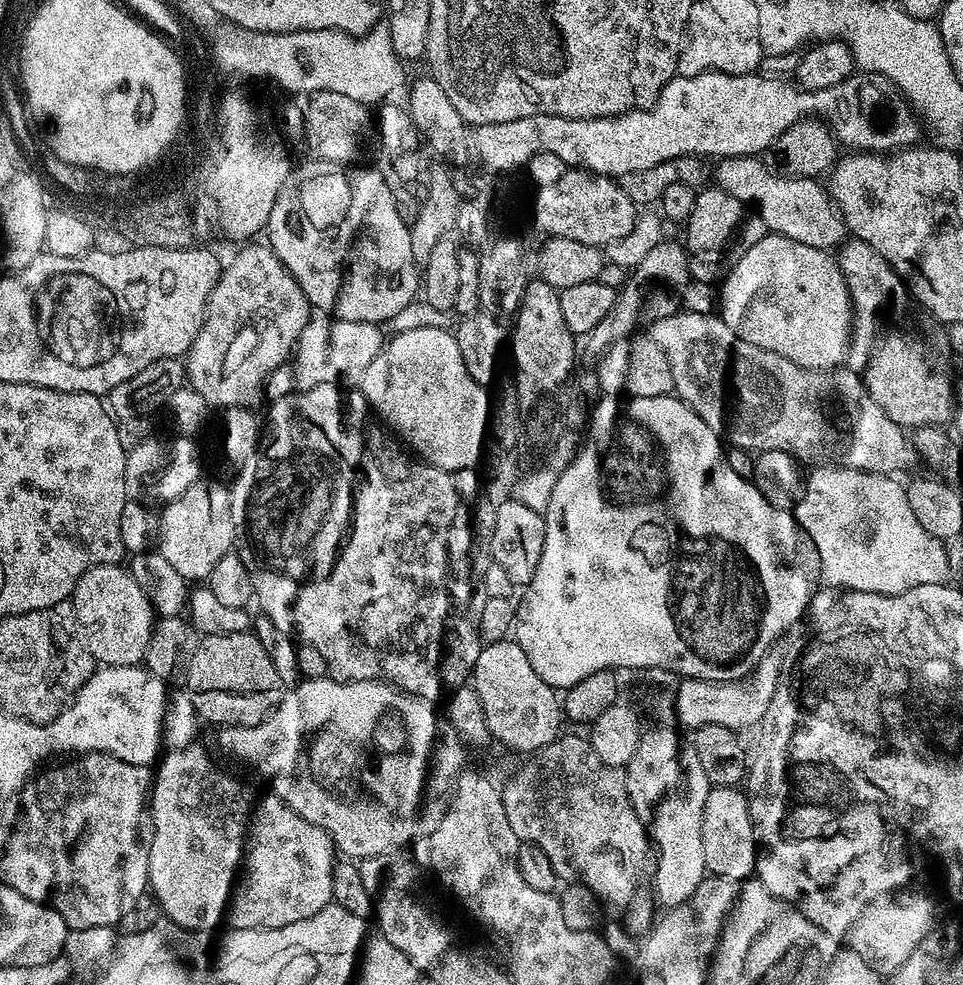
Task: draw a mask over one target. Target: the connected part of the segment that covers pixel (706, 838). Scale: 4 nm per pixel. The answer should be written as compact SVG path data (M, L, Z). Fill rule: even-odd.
M709 787L706 794L706 810L702 810L702 850L706 854L706 869L713 876L721 876L722 878L743 882L755 873L756 835L752 829L747 795L739 787Z

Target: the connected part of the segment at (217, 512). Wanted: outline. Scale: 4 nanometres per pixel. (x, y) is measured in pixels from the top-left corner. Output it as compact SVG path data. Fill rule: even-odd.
M196 480L177 500L163 505L160 517L158 551L182 578L189 582L207 581L210 570L226 553L233 551L234 518L230 514L230 492L216 480Z

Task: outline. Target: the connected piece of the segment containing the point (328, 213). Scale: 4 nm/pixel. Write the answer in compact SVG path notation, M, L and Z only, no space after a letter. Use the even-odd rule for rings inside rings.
M308 160L304 165L293 167L292 172L286 178L284 185L278 190L278 196L274 198L274 208L270 210L270 218L266 229L267 247L279 258L290 270L290 274L302 286L302 294L306 294L309 305L317 313L330 316L334 320L345 320L346 322L370 322L381 326L387 325L394 318L394 314L399 314L410 306L412 300L417 299L422 288L422 268L417 264L414 253L410 251L410 225L402 222L398 218L398 210L394 210L393 185L384 181L384 176L380 172L375 172L372 168L360 168L364 166L349 166L347 164L335 164L325 160Z

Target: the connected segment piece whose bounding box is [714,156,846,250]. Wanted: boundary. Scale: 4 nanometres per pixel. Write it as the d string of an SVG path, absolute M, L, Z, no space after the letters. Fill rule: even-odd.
M725 156L715 161L714 184L715 187L738 198L738 202L747 204L753 212L758 213L769 233L785 236L794 242L802 242L802 246L814 246L825 250L839 249L846 239L844 215L838 210L832 195L819 179L780 176L777 172L770 171L760 156Z

